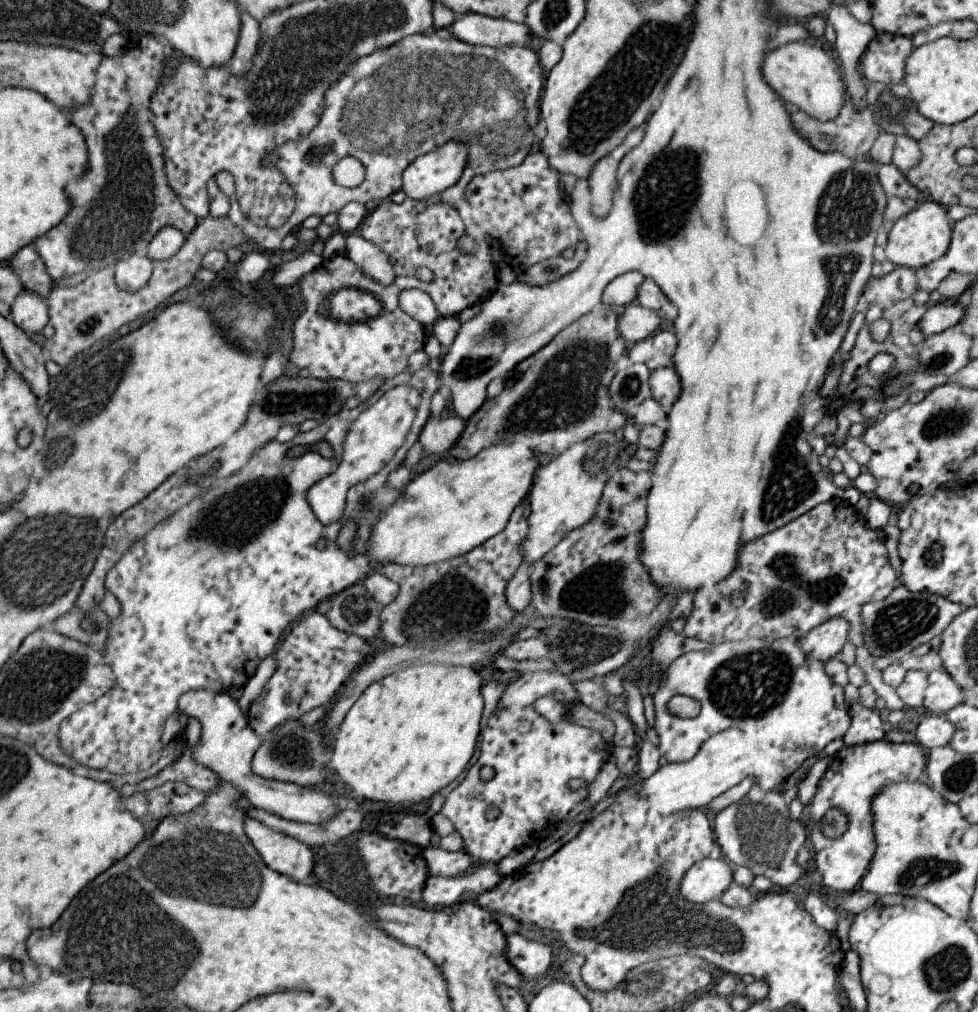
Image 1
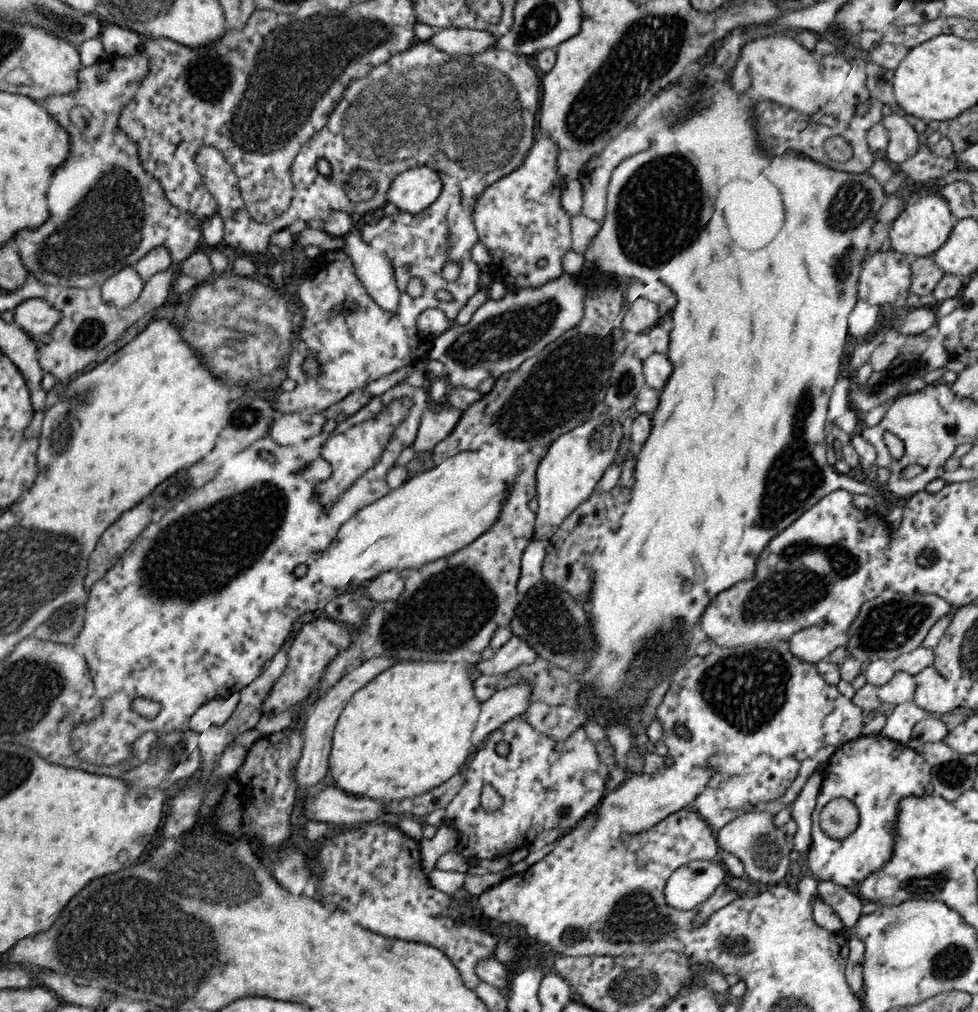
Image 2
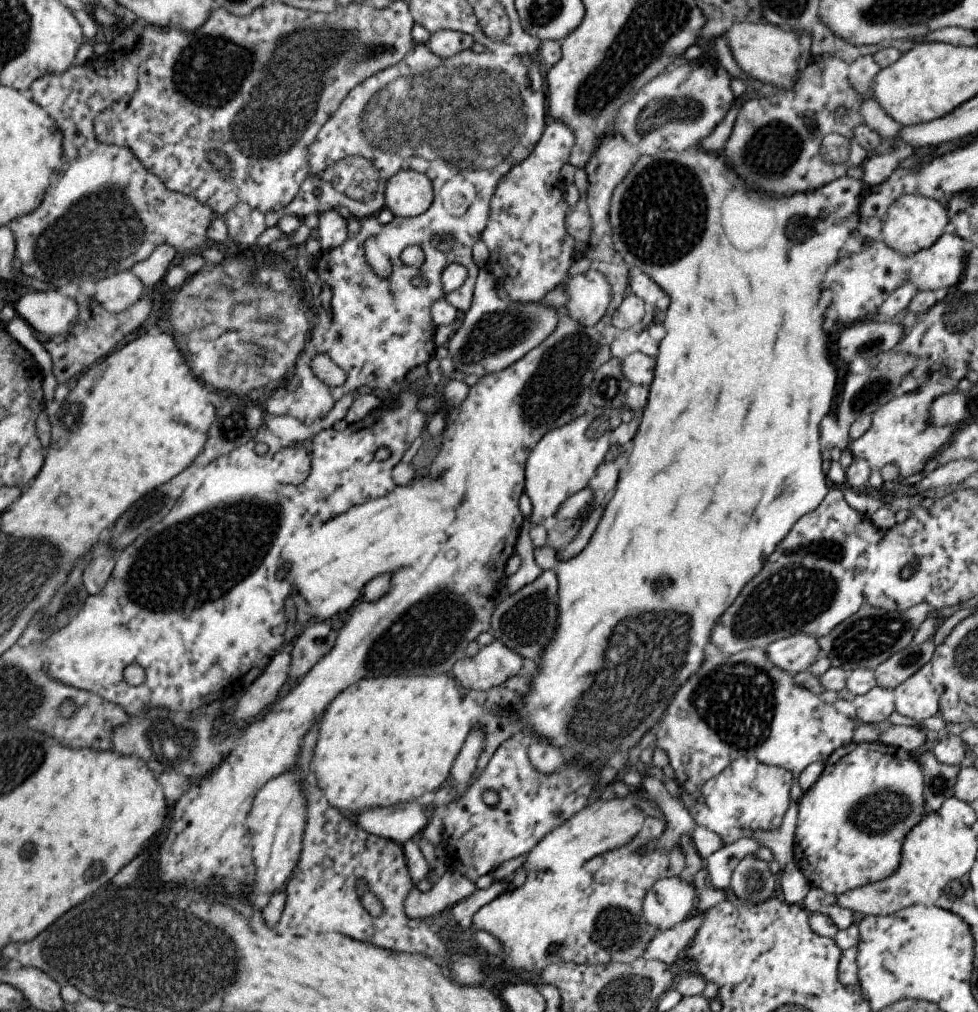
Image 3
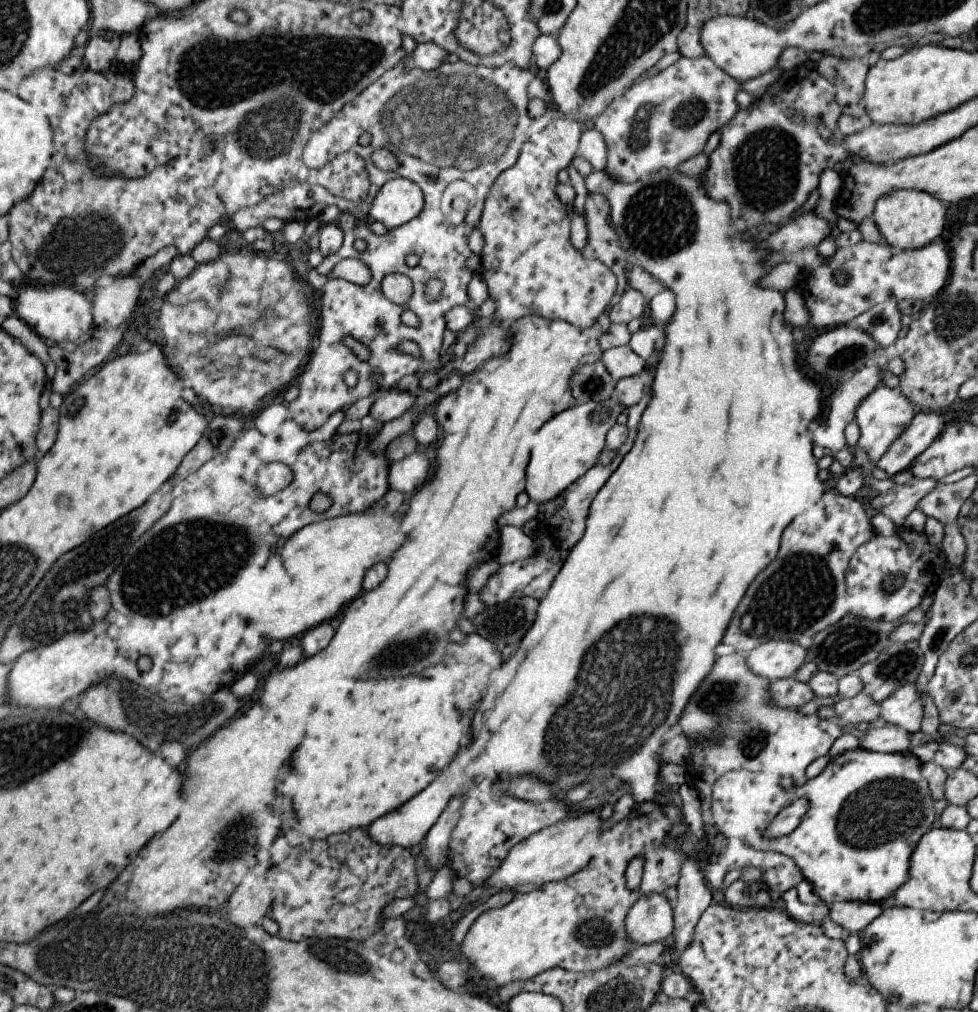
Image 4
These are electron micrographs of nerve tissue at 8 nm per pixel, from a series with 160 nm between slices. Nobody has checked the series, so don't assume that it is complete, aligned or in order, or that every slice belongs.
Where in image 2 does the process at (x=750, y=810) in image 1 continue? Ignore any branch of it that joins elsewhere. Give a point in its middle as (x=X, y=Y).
(x=764, y=849)

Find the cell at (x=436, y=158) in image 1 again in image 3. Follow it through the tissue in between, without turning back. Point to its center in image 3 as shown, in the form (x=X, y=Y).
(x=407, y=194)

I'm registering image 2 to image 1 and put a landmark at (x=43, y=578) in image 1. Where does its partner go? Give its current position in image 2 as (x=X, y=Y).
(x=38, y=583)

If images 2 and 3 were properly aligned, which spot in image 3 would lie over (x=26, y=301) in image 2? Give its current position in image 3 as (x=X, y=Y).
(x=31, y=296)

